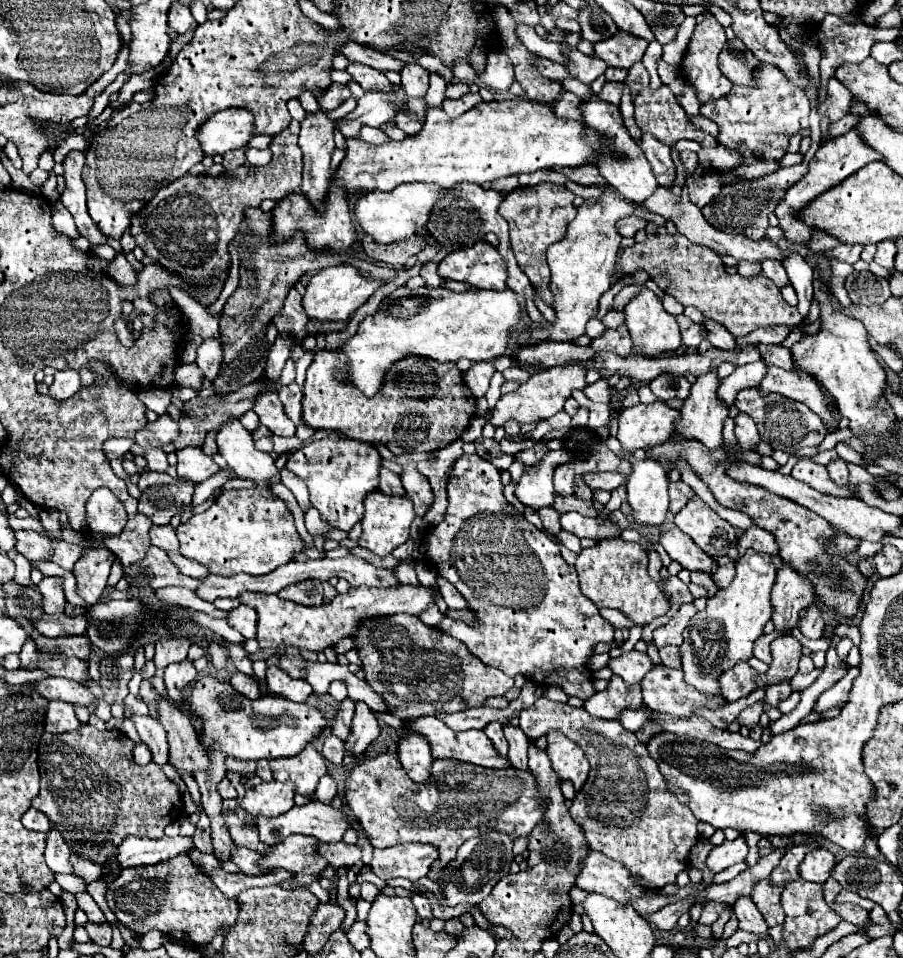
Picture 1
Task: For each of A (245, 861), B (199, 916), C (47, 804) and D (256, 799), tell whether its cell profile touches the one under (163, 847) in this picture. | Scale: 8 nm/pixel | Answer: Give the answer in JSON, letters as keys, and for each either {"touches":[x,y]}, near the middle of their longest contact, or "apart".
{"A":"apart","B":{"touches":[154,863]},"C":{"touches":[135,835]},"D":"apart"}

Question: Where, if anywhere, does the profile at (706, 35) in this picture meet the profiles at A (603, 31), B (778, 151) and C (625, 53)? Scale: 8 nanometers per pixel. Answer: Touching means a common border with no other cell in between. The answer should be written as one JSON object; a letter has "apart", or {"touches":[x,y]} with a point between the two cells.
{"A":"apart","B":{"touches":[719,96]},"C":"apart"}

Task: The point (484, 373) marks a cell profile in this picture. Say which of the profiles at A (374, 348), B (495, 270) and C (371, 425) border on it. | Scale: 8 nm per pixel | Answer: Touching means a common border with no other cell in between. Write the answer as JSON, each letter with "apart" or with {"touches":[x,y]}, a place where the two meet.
{"A":{"touches":[482,361]},"B":"apart","C":{"touches":[468,386]}}

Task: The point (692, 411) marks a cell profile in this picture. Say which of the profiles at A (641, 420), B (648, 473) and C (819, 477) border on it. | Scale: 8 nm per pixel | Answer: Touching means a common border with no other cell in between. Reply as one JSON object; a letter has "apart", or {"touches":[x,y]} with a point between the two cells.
{"A":{"touches":[676,420]},"B":"apart","C":"apart"}

